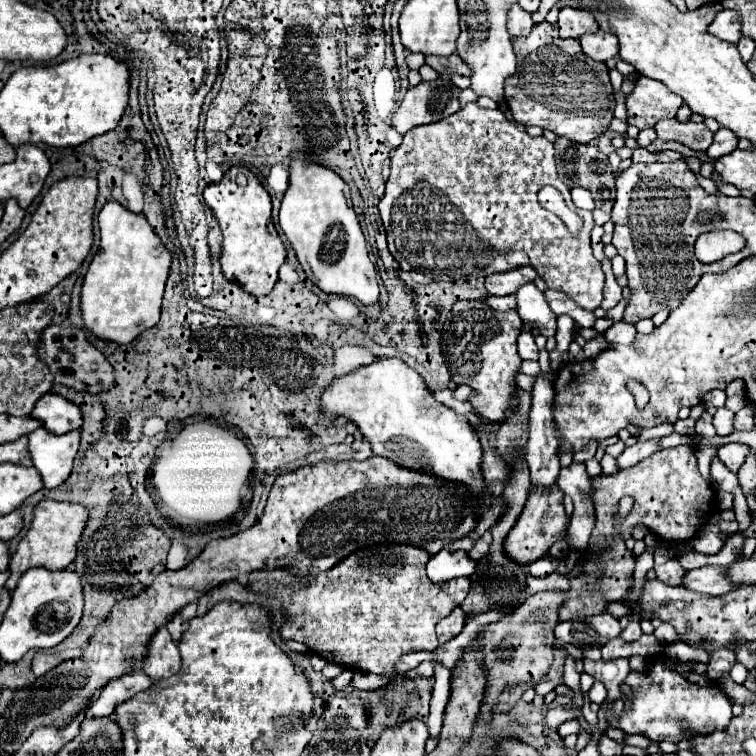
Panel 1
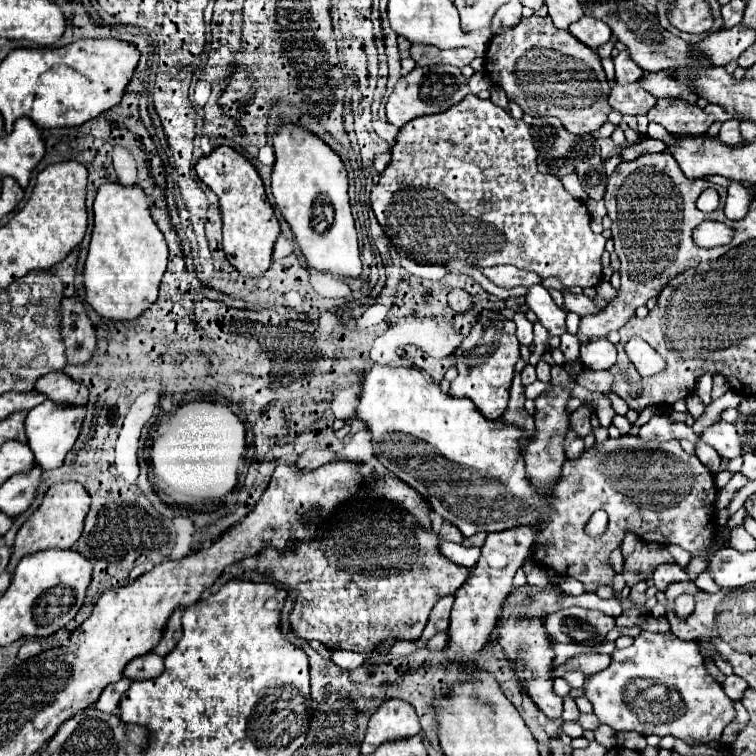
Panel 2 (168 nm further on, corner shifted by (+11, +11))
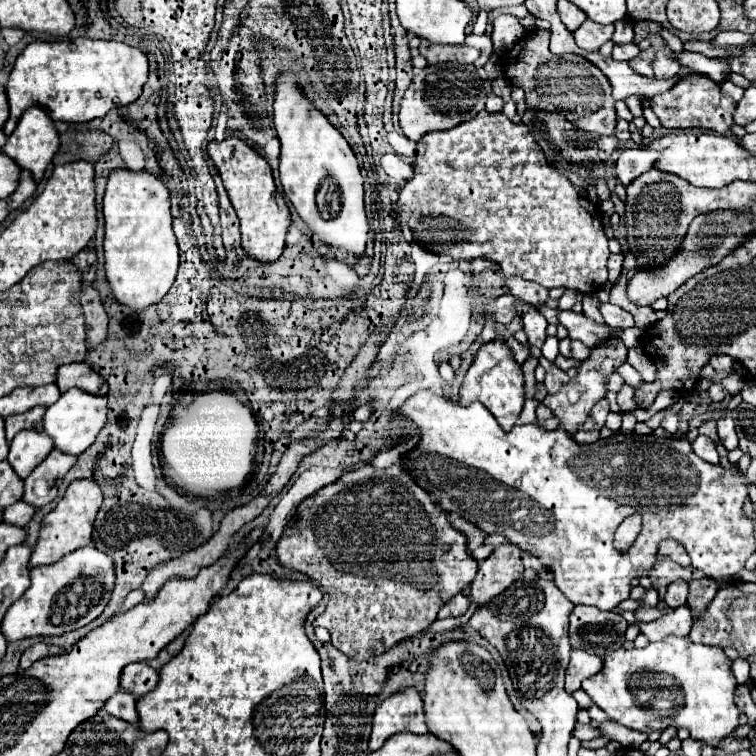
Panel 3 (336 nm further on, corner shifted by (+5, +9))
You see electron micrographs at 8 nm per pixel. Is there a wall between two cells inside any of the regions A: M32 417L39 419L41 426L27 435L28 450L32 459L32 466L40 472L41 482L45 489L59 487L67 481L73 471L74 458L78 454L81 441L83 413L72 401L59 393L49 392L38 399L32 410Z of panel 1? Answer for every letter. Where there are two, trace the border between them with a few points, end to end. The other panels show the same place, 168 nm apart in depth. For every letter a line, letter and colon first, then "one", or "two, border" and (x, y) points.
A: two, border (41, 426), (44, 426), (54, 434), (62, 434), (75, 428), (80, 429)

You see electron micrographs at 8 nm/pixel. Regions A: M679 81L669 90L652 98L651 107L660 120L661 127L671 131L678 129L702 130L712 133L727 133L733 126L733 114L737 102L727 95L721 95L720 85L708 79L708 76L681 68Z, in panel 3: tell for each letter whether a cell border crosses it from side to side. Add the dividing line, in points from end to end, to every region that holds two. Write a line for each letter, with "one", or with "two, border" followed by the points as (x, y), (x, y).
A: one

